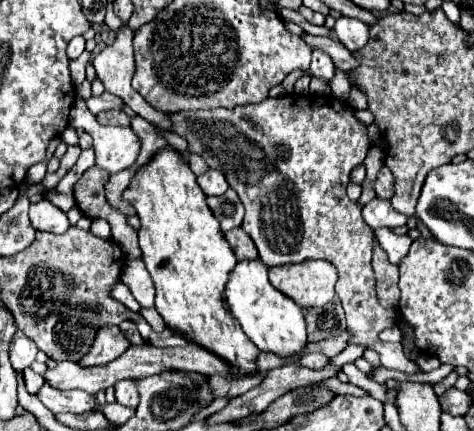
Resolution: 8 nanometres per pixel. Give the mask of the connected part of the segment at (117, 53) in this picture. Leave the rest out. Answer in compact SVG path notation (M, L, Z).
M123 24L123 26L115 32L113 44L105 46L105 48L93 58L95 72L97 72L97 76L101 78L101 82L105 84L105 90L111 92L111 94L115 94L115 96L119 96L137 116L145 118L147 122L151 122L153 126L157 126L157 128L161 128L161 130L173 132L173 122L171 122L169 114L155 110L155 108L153 108L151 104L147 104L147 100L145 100L139 92L135 92L133 86L131 86L131 78L133 78L133 74L135 74L135 60L133 60L133 44L131 44L131 40L133 40L133 30L131 30L127 24Z

